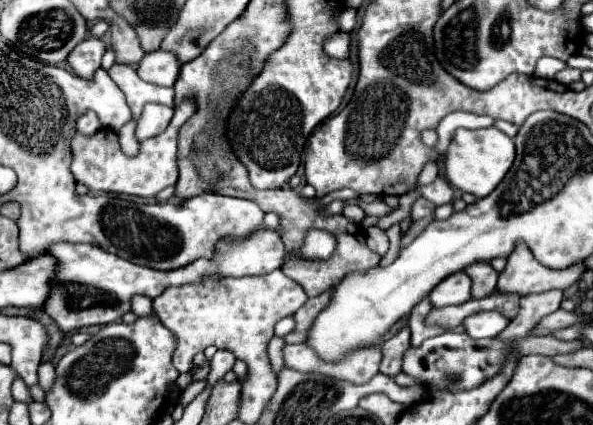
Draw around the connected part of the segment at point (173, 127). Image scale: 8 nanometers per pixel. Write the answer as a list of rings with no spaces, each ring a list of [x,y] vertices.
[[[184,97],[184,101],[174,109],[174,117],[164,133],[158,137],[146,139],[140,143],[140,151],[136,157],[128,157],[122,153],[118,145],[118,137],[112,129],[100,129],[94,137],[84,137],[80,133],[72,139],[72,167],[76,181],[86,185],[90,191],[106,191],[106,193],[126,193],[138,197],[154,197],[160,189],[166,189],[176,183],[178,167],[176,167],[176,143],[180,127],[196,113],[194,97]]]

